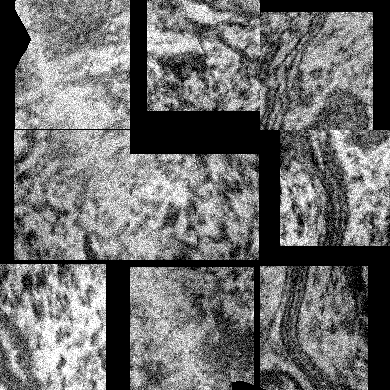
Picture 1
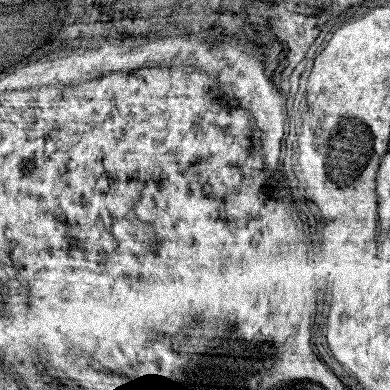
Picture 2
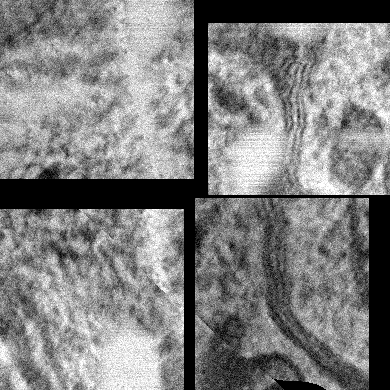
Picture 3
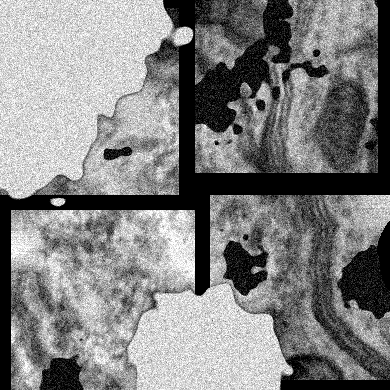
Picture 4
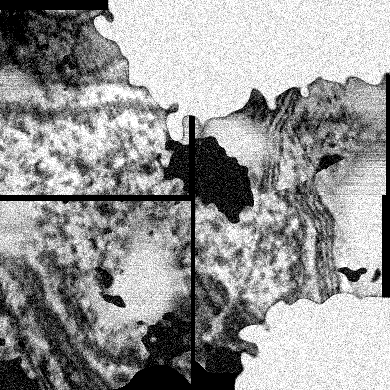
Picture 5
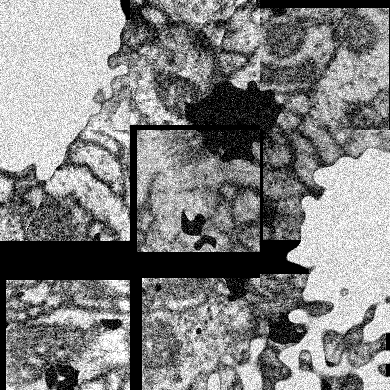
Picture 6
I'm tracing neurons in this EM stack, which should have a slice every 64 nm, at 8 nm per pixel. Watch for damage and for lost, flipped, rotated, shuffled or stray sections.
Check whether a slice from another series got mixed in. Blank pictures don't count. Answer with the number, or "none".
6

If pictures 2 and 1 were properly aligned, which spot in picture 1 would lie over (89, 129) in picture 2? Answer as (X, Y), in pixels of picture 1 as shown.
(114, 137)

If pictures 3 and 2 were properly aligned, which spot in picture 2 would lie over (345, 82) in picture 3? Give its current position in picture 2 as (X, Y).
(343, 94)

